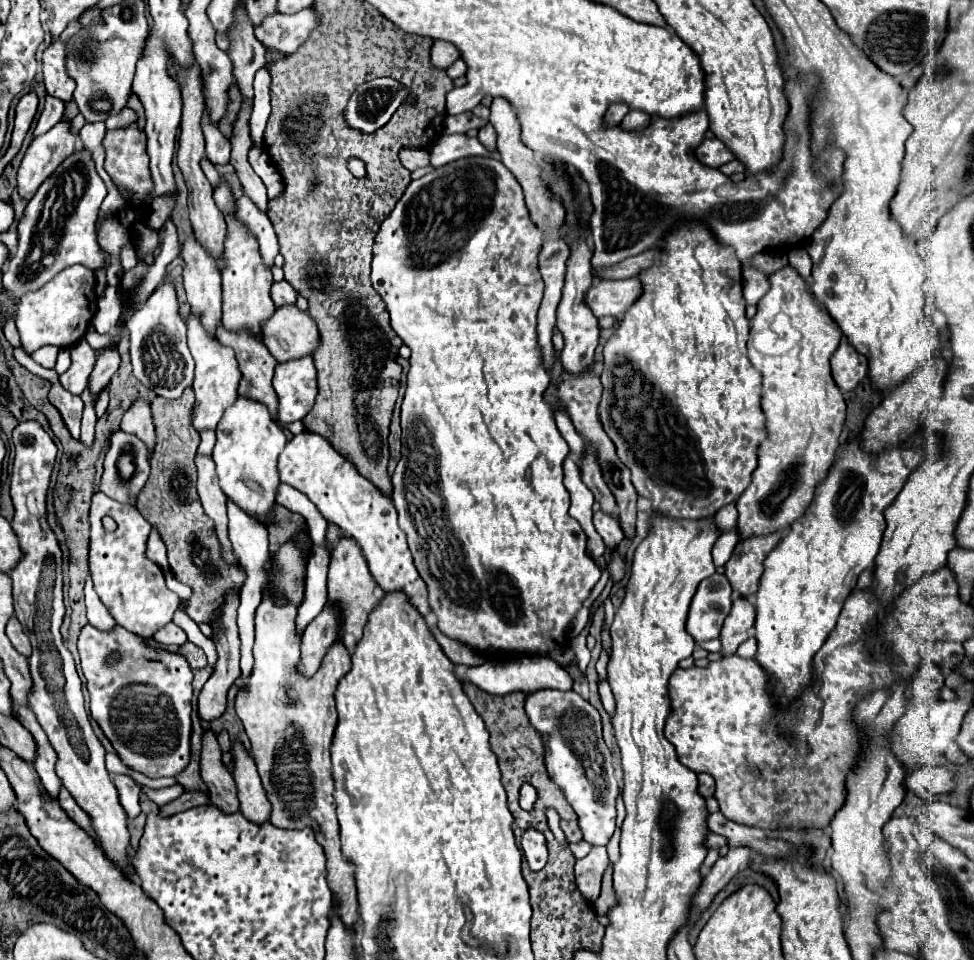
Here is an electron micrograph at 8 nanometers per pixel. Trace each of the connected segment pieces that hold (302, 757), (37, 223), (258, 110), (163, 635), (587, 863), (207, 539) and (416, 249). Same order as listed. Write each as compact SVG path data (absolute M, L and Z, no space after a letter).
M304 529L298 535L298 541L286 543L284 547L280 547L280 551L274 557L274 567L280 571L278 579L276 579L276 591L284 593L288 597L288 603L276 605L272 595L262 597L262 603L256 611L256 643L254 643L254 673L250 677L252 689L250 695L246 695L246 691L240 691L236 697L236 713L244 723L244 729L250 737L252 743L252 757L256 761L262 785L268 793L268 799L272 803L272 817L270 823L280 827L280 829L304 829L304 827L312 827L316 825L318 831L326 837L328 843L324 843L324 853L326 853L326 869L328 869L328 887L332 891L332 915L340 915L340 921L346 927L356 929L358 927L358 903L356 903L356 887L354 887L354 879L352 879L352 863L348 863L342 857L340 851L340 835L338 835L338 823L336 823L336 801L332 797L334 793L334 779L332 779L332 763L330 763L330 745L332 745L332 737L334 737L334 729L338 723L338 713L336 713L336 703L334 703L334 691L338 685L338 679L342 679L352 663L350 663L350 653L344 647L342 641L336 641L334 647L328 651L324 663L320 665L320 671L312 677L304 681L304 687L298 687L300 683L296 683L296 687L288 687L288 679L298 677L296 675L296 659L300 657L300 635L296 635L296 627L294 627L294 619L296 619L296 611L298 605L304 599L304 571L306 571L306 557L310 555L312 543L310 543L310 535Z
M78 147L58 169L40 185L36 195L28 201L24 215L18 223L18 249L6 263L4 289L8 299L22 297L28 291L44 287L56 273L70 265L84 265L88 269L106 267L106 257L96 241L98 211L108 195L108 189L96 173L90 151Z
M262 67L254 79L254 111L250 117L252 141L258 147L262 147L262 133L266 127L268 115L270 115L270 75L266 67Z
M168 623L158 633L154 633L154 639L158 643L164 643L164 645L184 645L186 643L186 633L178 625Z
M592 847L592 851L576 863L576 885L584 899L594 903L600 895L600 881L604 869L610 865L606 847Z
M188 389L176 401L156 397L152 401L152 415L156 425L156 447L150 459L150 477L138 495L136 507L144 519L156 527L168 547L168 561L174 577L192 589L192 595L184 601L184 611L196 623L212 625L218 619L226 595L238 591L244 585L246 571L242 565L230 565L222 559L220 543L214 533L214 521L204 513L200 497L196 493L196 469L194 455L200 445L200 435L192 425L194 391Z
M466 157L438 167L424 177L412 181L396 203L394 211L384 219L374 241L372 285L380 293L390 313L396 335L410 347L408 387L402 403L402 457L392 475L394 507L398 511L400 529L408 537L414 565L430 593L430 607L438 617L438 629L448 637L462 641L476 651L490 653L538 653L546 655L556 645L566 643L566 629L592 587L600 579L600 569L586 553L586 535L576 519L568 515L570 495L562 483L562 463L568 455L568 443L554 423L544 393L550 375L542 367L542 351L536 333L536 313L544 293L544 281L538 271L538 255L542 249L542 231L532 223L524 205L524 195L516 177L494 157Z

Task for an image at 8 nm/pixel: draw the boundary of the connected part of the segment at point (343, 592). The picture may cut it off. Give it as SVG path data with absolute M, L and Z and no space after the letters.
M340 537L338 545L334 547L332 555L330 555L330 569L328 569L328 579L326 579L326 587L328 587L328 603L340 609L340 639L346 633L352 633L356 643L362 639L362 629L368 623L368 615L374 609L374 603L378 603L378 597L374 597L372 587L376 587L370 571L368 571L368 563L366 559L360 555L360 545L350 539L350 537Z

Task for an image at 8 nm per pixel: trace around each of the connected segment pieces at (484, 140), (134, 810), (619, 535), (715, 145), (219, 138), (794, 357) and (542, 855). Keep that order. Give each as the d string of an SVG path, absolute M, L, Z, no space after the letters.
M486 125L486 127L480 129L478 141L480 141L490 153L496 153L496 131L494 131L492 125Z
M126 775L114 777L114 785L120 795L120 805L124 807L128 819L136 819L140 815L140 787Z
M604 511L594 513L594 525L596 525L596 531L600 533L600 537L604 539L606 547L616 547L624 539L624 533L622 533L620 525L616 523L616 519Z
M704 139L696 147L696 159L700 159L708 167L722 167L724 163L728 163L736 157L720 139Z
M206 111L202 117L202 129L206 137L206 157L214 165L228 165L230 163L230 141L210 123Z
M784 267L770 275L770 291L760 299L758 313L752 319L748 357L750 363L762 373L762 413L766 417L766 439L758 445L758 467L752 483L738 499L738 535L748 539L754 535L770 535L788 529L800 519L814 499L816 487L826 479L834 463L840 435L844 431L846 403L840 389L830 375L830 357L836 351L842 333L828 323L828 317L818 309L812 295L804 289L804 279L792 269Z
M525 832L522 835L522 853L532 871L540 871L548 861L547 842L541 832Z

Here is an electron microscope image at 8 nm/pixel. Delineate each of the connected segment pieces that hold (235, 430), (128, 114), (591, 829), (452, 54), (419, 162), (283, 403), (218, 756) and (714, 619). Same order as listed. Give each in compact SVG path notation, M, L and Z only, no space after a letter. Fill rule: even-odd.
M238 395L238 399L230 407L226 407L216 427L216 435L218 441L214 445L212 459L216 463L222 491L232 497L232 501L248 515L268 517L276 503L274 495L280 485L280 477L276 475L276 459L288 443L284 431L272 419L268 407L254 399Z
M124 109L120 115L112 115L106 119L108 129L124 129L136 119L136 113L132 109Z
M540 689L528 695L526 713L544 735L548 773L562 787L568 803L576 811L584 841L590 845L606 845L616 831L616 799L620 789L614 777L610 749L602 739L598 711L574 691ZM546 709L552 711L550 717L542 717Z
M436 41L432 45L432 63L436 63L436 67L446 69L456 59L460 59L460 51L450 41Z
M402 149L400 151L400 161L408 171L420 169L420 167L428 167L428 151L424 149Z
M300 357L276 365L272 387L278 395L278 413L280 423L292 423L304 419L312 409L312 403L318 393L316 369L312 357Z
M212 731L204 733L200 765L202 765L202 779L210 789L210 803L228 815L240 811L234 777L222 763L222 751Z
M714 573L710 579L704 579L698 585L698 591L692 599L686 631L694 637L696 643L718 639L724 619L732 607L732 587L722 573Z

